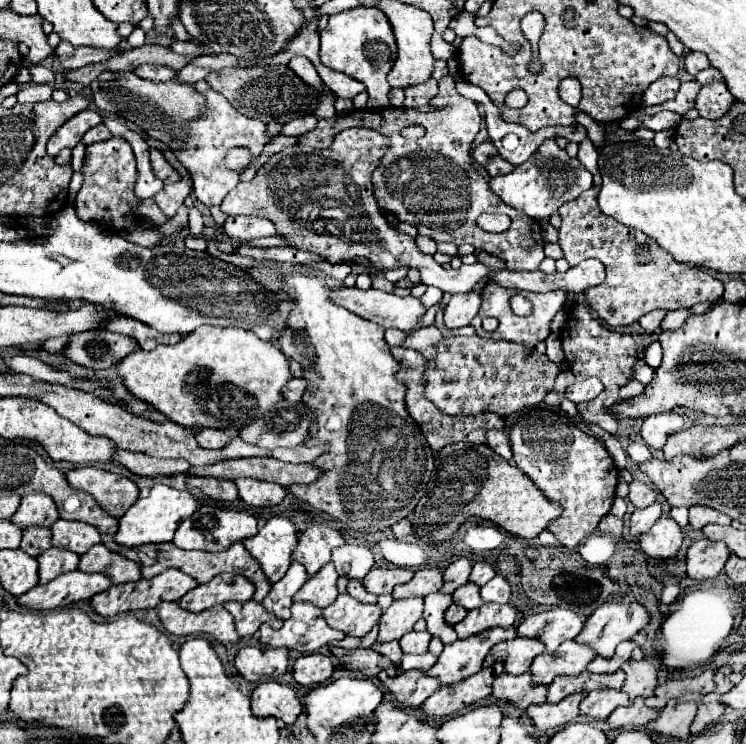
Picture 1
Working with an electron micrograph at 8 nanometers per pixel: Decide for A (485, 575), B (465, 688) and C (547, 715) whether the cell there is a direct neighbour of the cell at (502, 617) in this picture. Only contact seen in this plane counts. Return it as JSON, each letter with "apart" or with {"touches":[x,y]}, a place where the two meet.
{"A":"apart","B":"apart","C":"apart"}

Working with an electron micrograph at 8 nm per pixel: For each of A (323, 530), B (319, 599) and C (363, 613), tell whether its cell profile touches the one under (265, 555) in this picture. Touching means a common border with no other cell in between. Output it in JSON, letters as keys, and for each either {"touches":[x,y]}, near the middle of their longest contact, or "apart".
{"A":{"touches":[295,547]},"B":"apart","C":"apart"}

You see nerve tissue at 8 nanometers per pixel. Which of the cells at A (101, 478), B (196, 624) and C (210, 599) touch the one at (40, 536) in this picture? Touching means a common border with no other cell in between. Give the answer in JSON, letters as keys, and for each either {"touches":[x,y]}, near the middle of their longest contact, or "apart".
{"A":"apart","B":"apart","C":"apart"}

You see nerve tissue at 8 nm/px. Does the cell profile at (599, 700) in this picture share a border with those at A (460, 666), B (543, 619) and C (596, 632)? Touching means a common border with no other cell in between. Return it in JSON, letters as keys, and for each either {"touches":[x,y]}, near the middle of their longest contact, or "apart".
{"A":"apart","B":"apart","C":"apart"}

